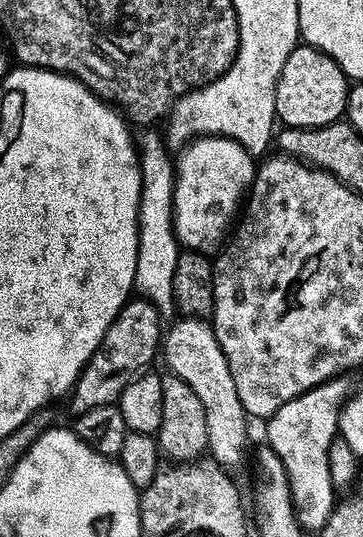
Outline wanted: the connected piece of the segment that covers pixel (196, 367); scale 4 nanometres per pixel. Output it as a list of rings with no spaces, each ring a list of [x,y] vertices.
[[[184,318],[178,321],[171,329],[167,329],[162,343],[162,358],[165,358],[167,368],[173,375],[178,376],[182,381],[188,382],[192,390],[196,391],[196,396],[204,405],[205,418],[208,419],[208,438],[207,449],[209,455],[219,463],[222,468],[228,466],[238,466],[242,460],[247,459],[248,448],[245,446],[248,442],[248,423],[249,417],[240,402],[240,396],[237,393],[236,382],[232,379],[231,371],[228,369],[227,359],[224,358],[223,351],[220,350],[220,344],[216,340],[213,325],[206,319]]]

